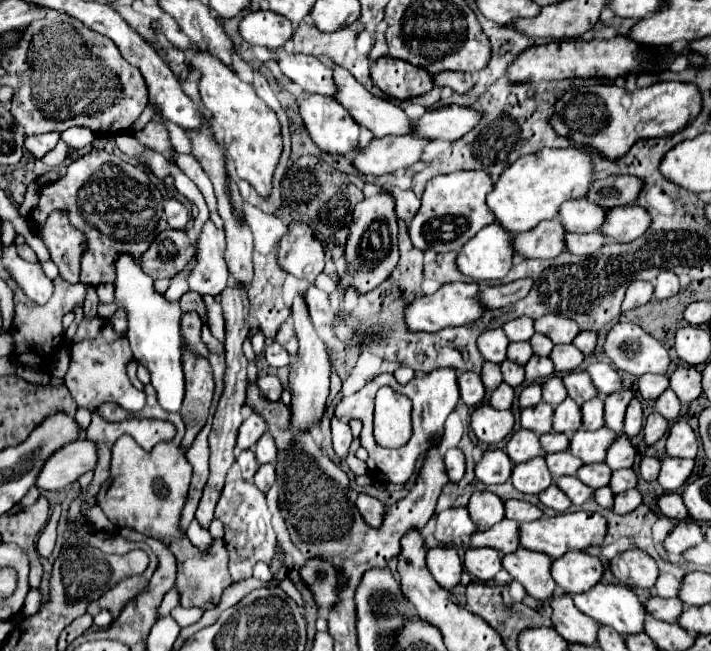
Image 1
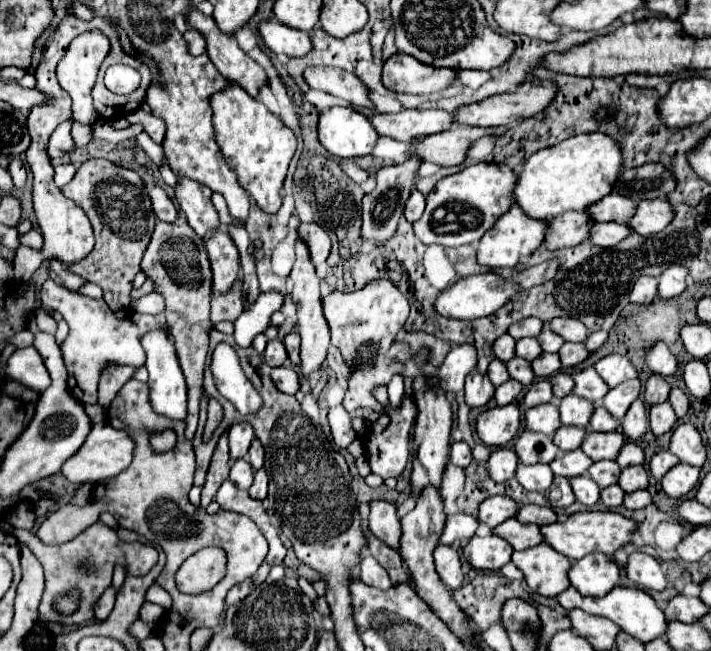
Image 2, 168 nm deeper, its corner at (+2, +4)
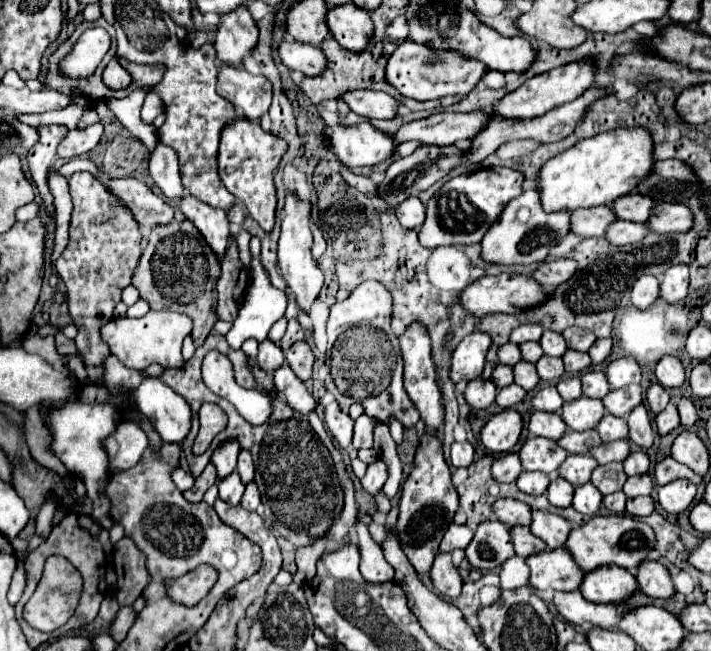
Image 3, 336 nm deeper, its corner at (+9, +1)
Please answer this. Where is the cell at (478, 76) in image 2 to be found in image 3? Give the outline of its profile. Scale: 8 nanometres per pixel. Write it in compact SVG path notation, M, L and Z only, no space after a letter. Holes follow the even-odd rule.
M488 71L486 77L480 79L480 83L486 85L486 87L490 87L490 89L500 89L504 85L504 75L498 73L498 71Z

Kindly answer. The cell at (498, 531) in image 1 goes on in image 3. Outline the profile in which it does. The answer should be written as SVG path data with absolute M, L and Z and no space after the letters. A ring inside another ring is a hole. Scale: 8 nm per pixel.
M522 525L512 527L510 537L512 537L512 543L514 543L516 555L520 555L520 557L528 557L530 553L538 553L538 551L546 549L546 543L540 537L534 537L530 533L530 529L522 527Z

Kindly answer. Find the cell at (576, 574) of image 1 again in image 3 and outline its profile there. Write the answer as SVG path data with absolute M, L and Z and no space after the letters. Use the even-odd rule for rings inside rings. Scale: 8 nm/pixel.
M602 565L586 573L580 593L592 603L620 603L638 589L634 575L618 565Z

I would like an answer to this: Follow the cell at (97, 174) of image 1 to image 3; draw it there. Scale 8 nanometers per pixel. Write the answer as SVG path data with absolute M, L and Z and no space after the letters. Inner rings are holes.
M86 171L74 173L70 177L70 195L74 203L70 243L54 267L66 285L70 317L78 329L74 343L78 357L86 365L88 383L106 387L104 359L110 357L110 349L100 339L98 329L102 323L112 319L112 311L120 303L122 289L130 285L132 273L142 253L142 235L132 211L116 195L112 195L96 175Z

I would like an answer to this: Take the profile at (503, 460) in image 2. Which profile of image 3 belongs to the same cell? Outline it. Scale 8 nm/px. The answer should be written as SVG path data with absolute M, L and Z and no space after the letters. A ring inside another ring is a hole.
M506 453L498 459L494 459L494 463L492 463L492 477L498 483L512 483L518 479L520 473L522 473L522 467L518 461L518 453Z

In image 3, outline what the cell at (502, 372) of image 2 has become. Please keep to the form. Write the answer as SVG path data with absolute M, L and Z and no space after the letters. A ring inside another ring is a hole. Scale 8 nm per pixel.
M496 365L494 371L492 371L492 381L494 381L494 385L496 385L498 389L510 385L510 383L514 381L514 377L512 377L512 369L506 367L506 365Z

